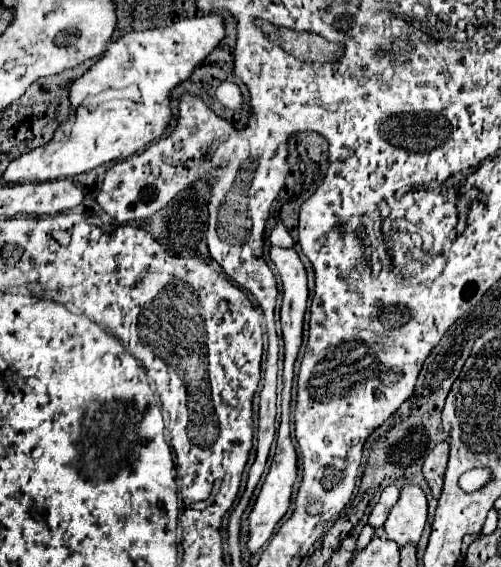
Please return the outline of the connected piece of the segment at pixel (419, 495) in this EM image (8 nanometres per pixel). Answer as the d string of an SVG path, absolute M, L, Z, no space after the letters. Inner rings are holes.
M406 484L400 490L400 500L388 514L384 524L386 538L394 540L398 546L408 542L418 542L426 524L428 502L426 494L418 484Z

